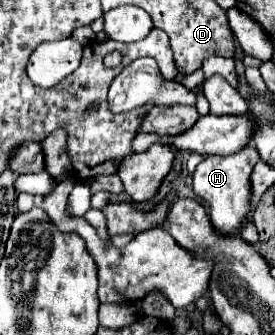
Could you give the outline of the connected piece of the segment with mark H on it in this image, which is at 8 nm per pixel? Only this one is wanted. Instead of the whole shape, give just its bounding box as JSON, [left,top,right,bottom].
[193,143,259,235]

